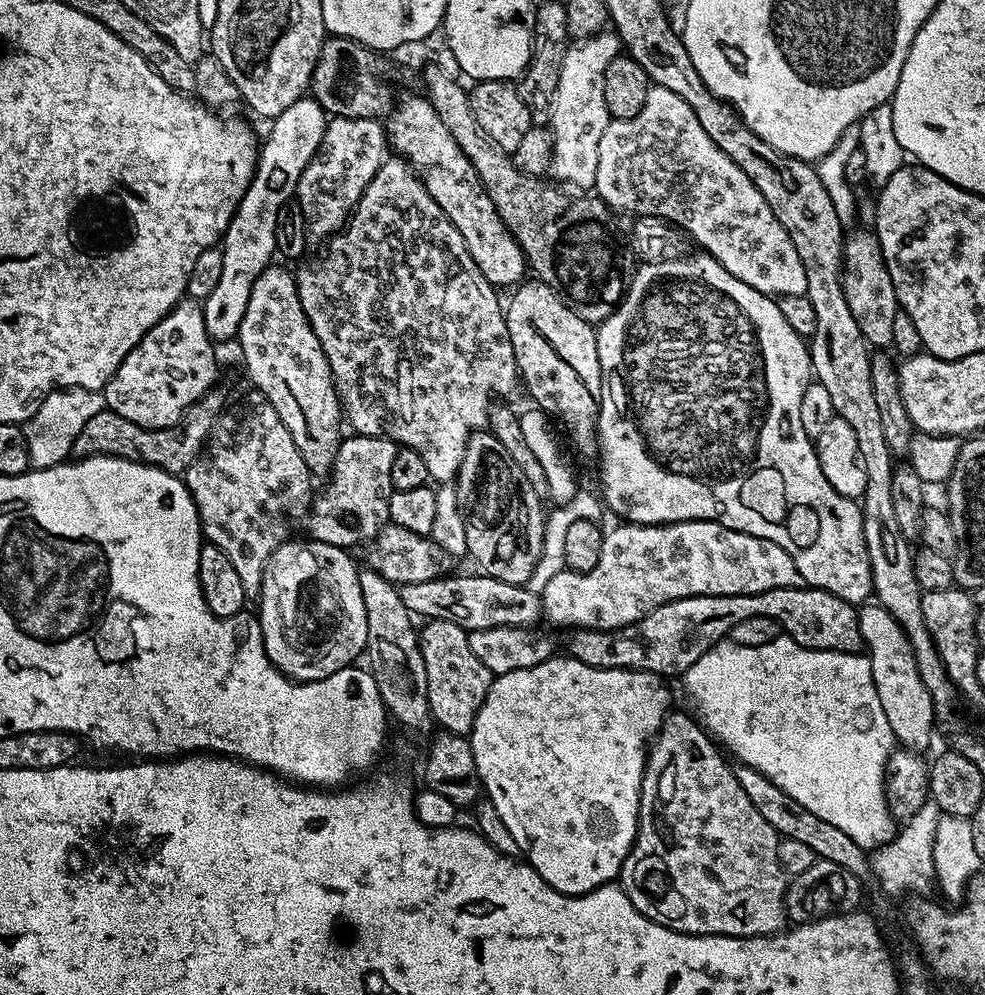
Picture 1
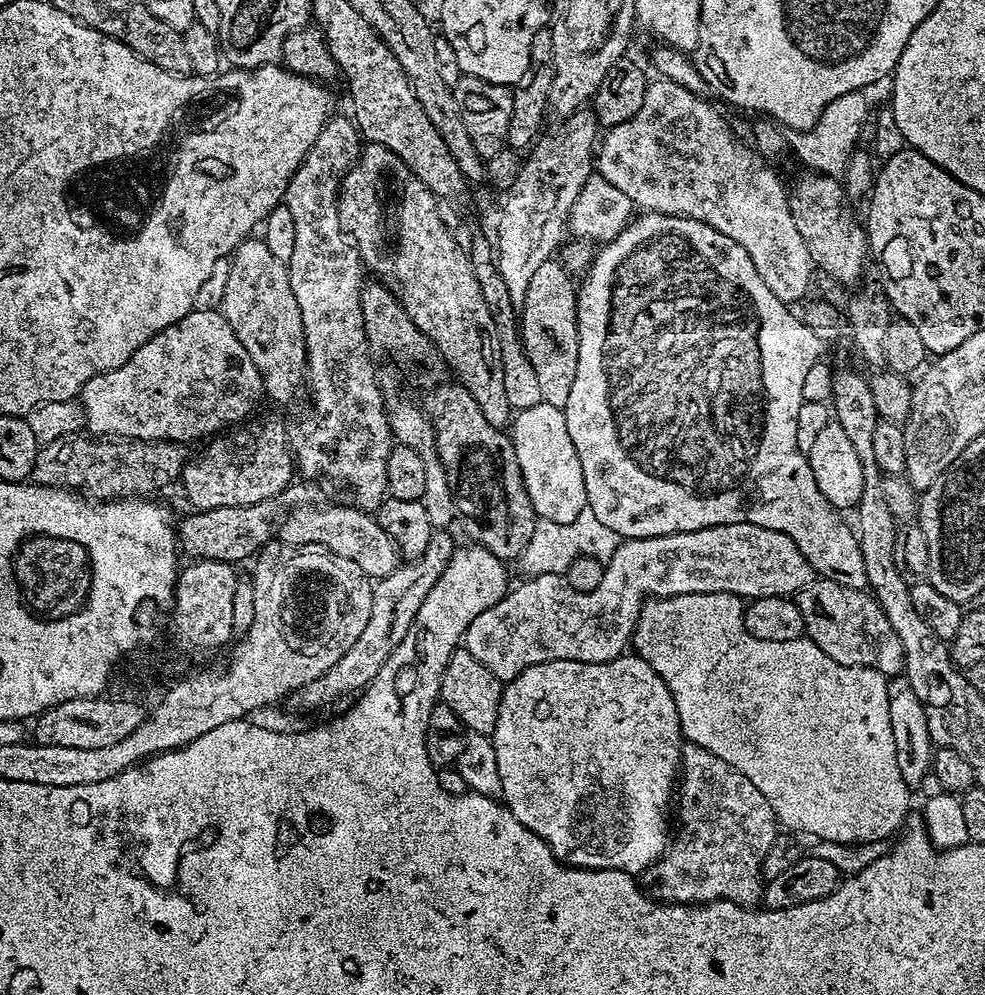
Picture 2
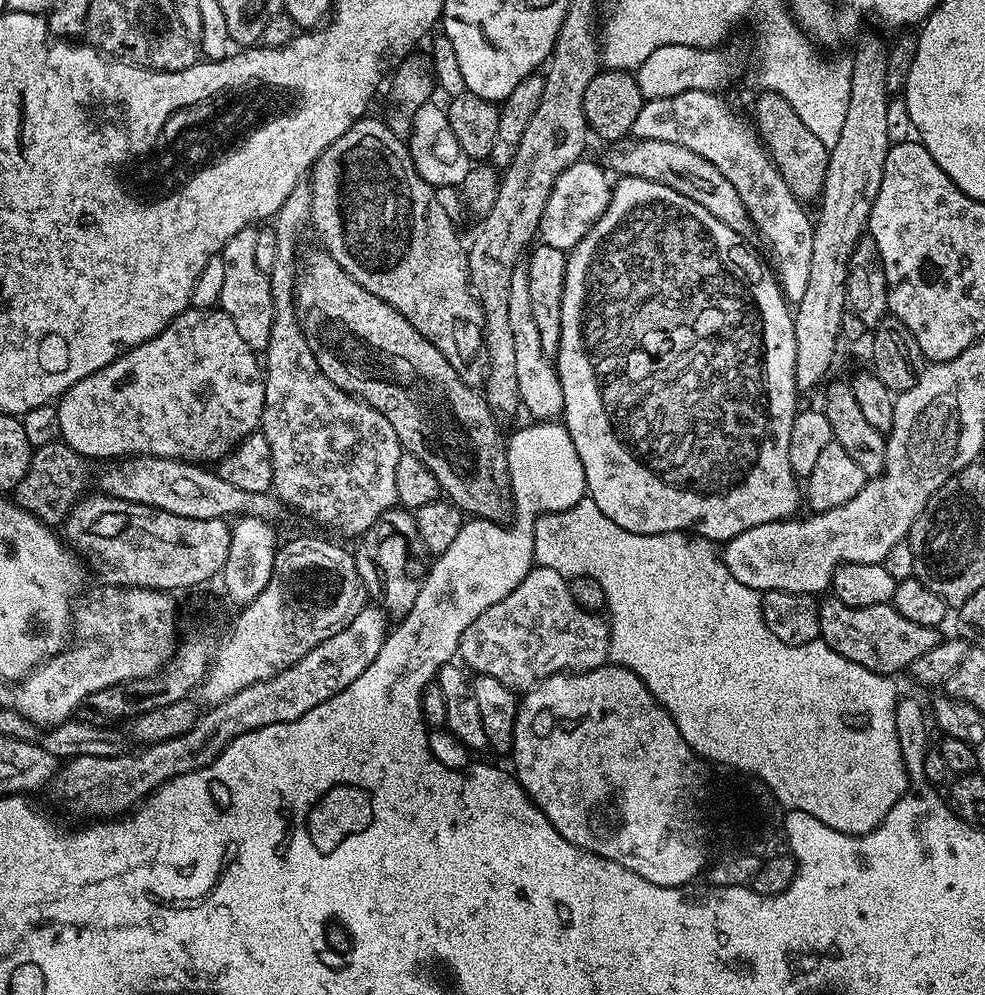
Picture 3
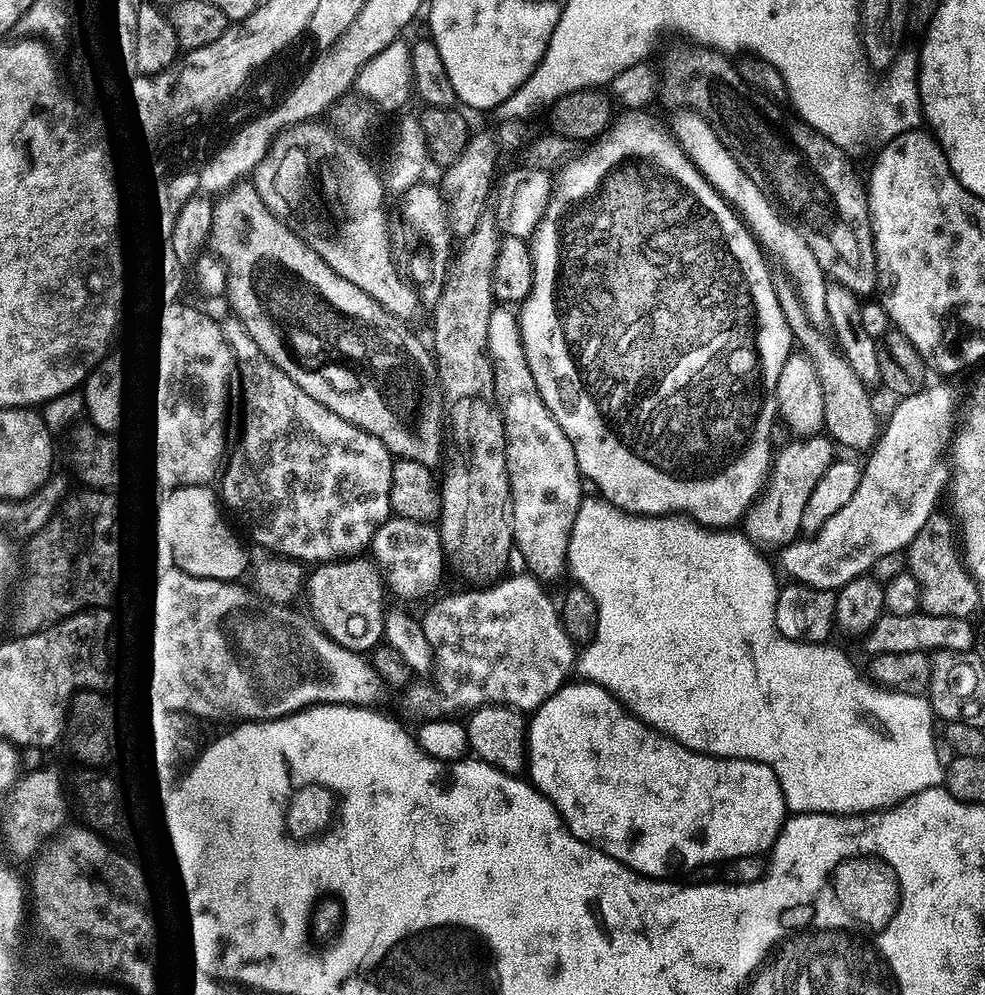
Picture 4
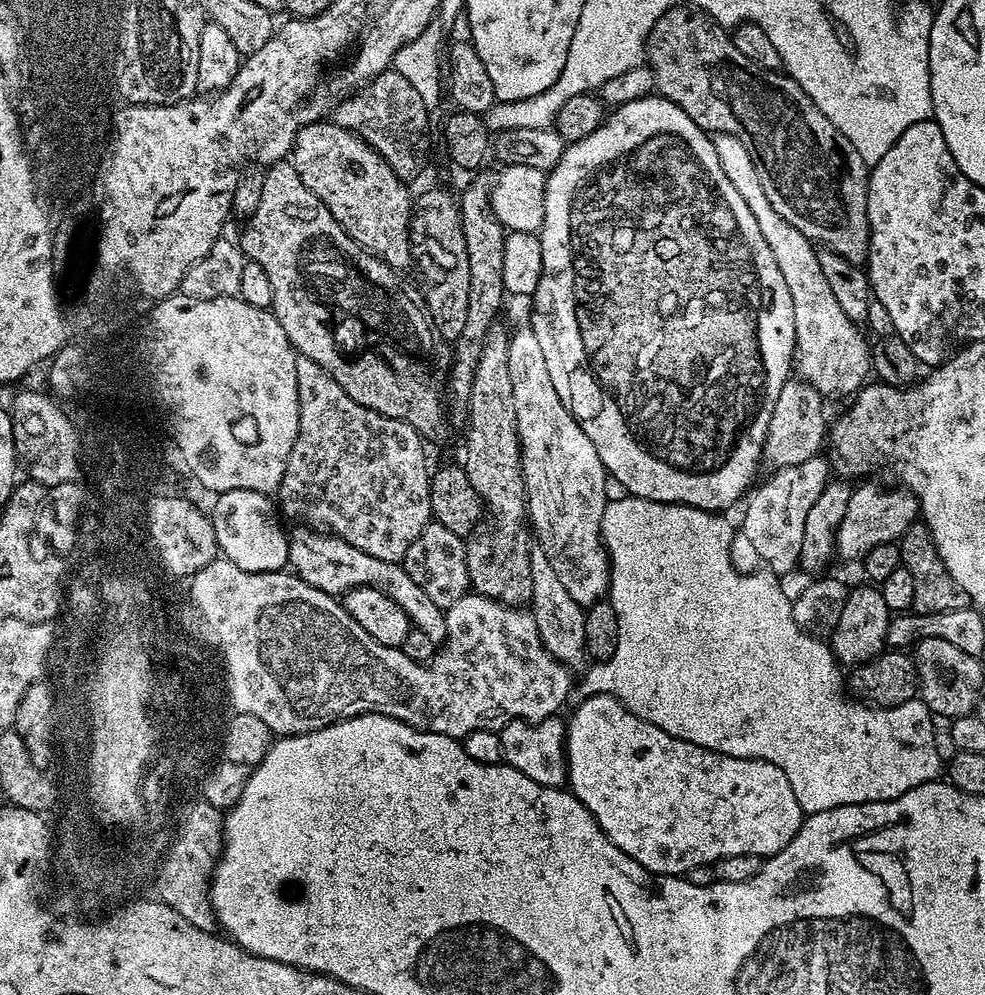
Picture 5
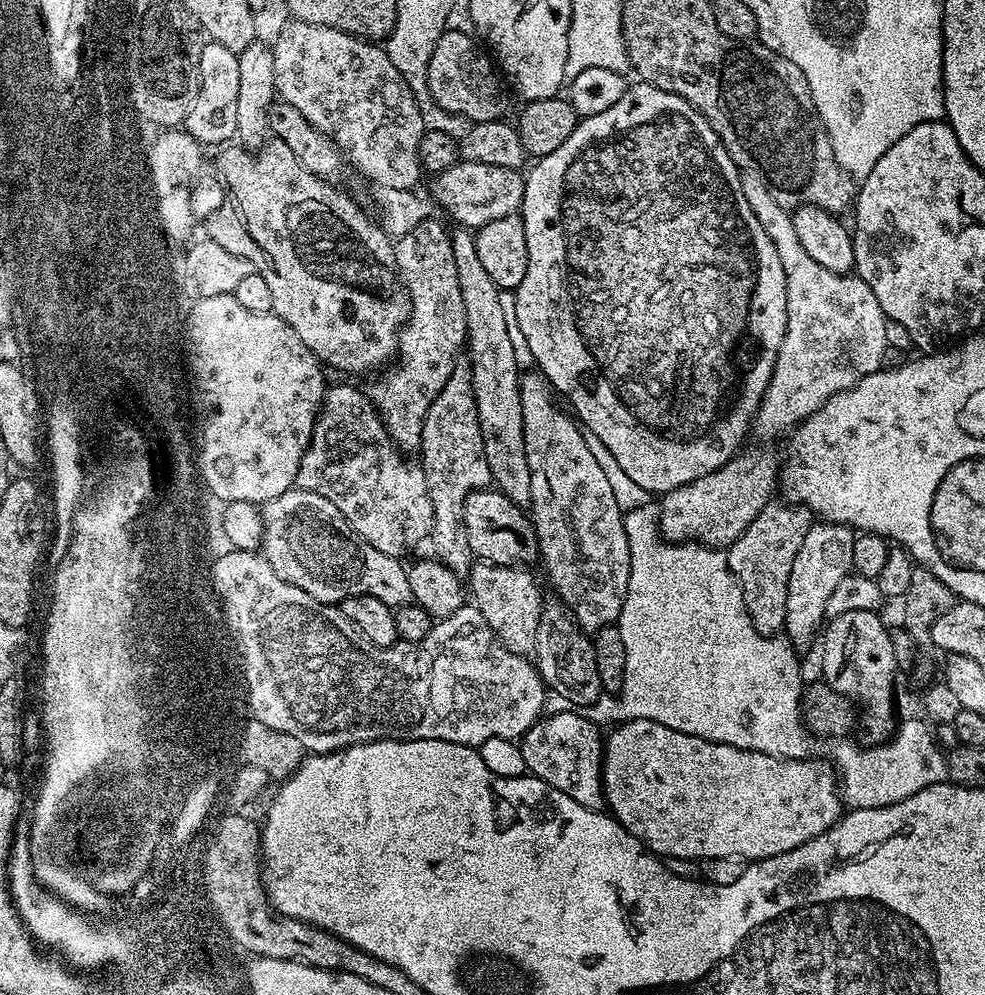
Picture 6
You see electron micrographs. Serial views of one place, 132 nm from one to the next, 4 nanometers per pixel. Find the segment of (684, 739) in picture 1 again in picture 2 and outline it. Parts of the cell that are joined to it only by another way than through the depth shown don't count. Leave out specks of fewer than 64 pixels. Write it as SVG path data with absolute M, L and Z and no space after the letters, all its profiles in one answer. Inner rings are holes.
M685 743L680 750L680 766L678 769L678 804L680 800L680 809L675 809L674 820L680 823L680 829L675 829L674 839L671 841L670 847L665 851L664 855L648 869L647 879L652 879L653 893L660 892L659 899L664 902L674 904L709 904L715 900L729 900L735 904L752 906L761 899L762 896L762 877L763 859L767 856L767 851L776 840L778 833L778 821L774 810L770 806L770 802L766 802L766 798L762 794L762 790L758 790L758 786L754 786L754 782L750 782L750 778L743 776L738 770L734 770L734 766L730 766L726 762L722 762L722 758L718 758L718 754L710 754L706 750L702 750L702 746L697 744Z

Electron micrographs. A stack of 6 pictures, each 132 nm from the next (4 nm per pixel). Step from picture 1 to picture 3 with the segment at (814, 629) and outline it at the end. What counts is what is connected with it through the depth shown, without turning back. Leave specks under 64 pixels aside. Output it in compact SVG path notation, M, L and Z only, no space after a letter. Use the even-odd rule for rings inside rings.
M829 598L821 599L819 605L820 639L826 642L826 646L842 654L842 658L850 658L850 662L858 662L858 666L866 666L866 670L874 670L883 676L909 669L914 658L934 650L942 639L940 628L918 626L918 622L902 618L891 603L852 608L841 600Z

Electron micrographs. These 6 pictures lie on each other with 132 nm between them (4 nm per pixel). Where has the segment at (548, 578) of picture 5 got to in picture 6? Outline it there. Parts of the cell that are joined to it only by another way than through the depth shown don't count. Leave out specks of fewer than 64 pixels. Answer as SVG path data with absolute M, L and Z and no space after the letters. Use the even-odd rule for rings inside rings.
M456 226L451 229L452 249L454 250L454 267L458 270L458 286L462 290L462 306L466 310L466 356L472 365L472 385L478 410L478 426L482 430L482 442L486 462L490 466L495 487L504 496L509 496L514 503L521 506L531 505L530 466L526 458L524 445L524 427L522 426L522 402L520 401L520 377L522 366L514 358L514 345L510 343L510 334L506 327L506 317L502 311L501 289L486 274L482 262L478 259L478 248L473 229ZM549 599L538 618L534 663L549 689L570 698L578 706L590 705L602 695L593 641L559 599Z

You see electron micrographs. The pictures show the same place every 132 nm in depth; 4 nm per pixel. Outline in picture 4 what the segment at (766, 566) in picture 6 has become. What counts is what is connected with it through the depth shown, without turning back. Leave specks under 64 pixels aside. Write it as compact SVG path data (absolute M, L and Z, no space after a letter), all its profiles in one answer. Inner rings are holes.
M808 434L805 435L803 438L796 438L800 440L792 440L789 442L788 445L785 446L784 449L777 451L775 453L774 459L772 461L772 467L770 469L770 475L767 477L766 480L766 487L763 492L760 493L757 501L755 504L752 505L751 508L748 509L747 516L744 517L742 521L742 531L745 536L748 537L749 540L752 541L753 544L757 546L763 546L763 544L777 544L777 546L783 546L787 543L791 543L796 537L801 535L802 529L800 523L802 522L802 510L806 506L806 502L810 500L810 494L814 492L814 486L818 484L818 478L822 476L824 471L826 471L829 465L832 464L834 459L834 453L832 453L832 448L834 449L834 444L831 439L827 435L824 434Z

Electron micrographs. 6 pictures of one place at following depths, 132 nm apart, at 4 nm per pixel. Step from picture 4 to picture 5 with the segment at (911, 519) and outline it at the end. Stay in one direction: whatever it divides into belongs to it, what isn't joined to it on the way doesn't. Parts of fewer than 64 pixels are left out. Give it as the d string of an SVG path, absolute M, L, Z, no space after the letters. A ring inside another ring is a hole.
M864 484L853 491L846 506L846 514L836 531L836 551L839 559L859 561L874 546L899 541L900 537L917 523L918 501L911 492L883 492L876 484Z

